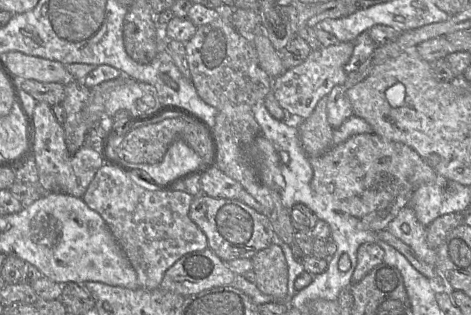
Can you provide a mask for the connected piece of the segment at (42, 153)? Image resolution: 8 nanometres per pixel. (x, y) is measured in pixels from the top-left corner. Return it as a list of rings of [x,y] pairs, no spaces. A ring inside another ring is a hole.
[[[38,102],[32,118],[35,128],[34,158],[39,184],[48,192],[82,198],[96,172],[103,165],[99,152],[83,145],[75,153],[70,153],[66,146],[63,125],[57,121],[49,104]]]

